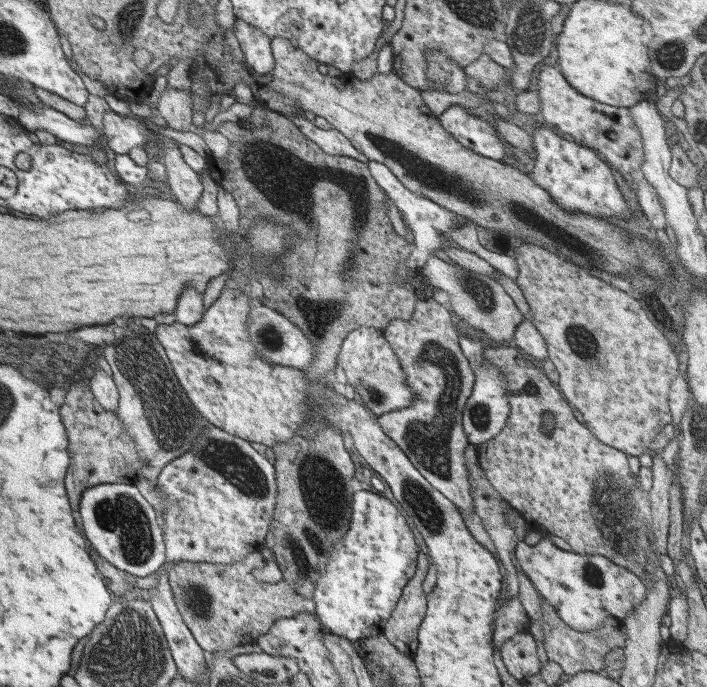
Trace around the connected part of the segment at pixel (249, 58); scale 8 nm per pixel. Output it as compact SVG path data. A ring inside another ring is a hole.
M243 20L236 21L235 34L239 40L247 64L260 75L275 68L275 57L272 54L271 38Z

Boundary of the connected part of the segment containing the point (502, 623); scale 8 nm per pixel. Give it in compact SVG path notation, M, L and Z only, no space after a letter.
M517 595L503 599L497 608L497 616L494 622L493 642L496 643L498 649L504 643L503 639L507 639L507 636L511 637L517 632L527 631L531 625Z

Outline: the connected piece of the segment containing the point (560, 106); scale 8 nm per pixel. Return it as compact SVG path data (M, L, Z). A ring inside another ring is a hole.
M543 65L538 73L536 91L541 101L538 115L547 126L564 132L573 142L596 150L613 170L625 177L631 171L641 169L644 161L643 145L628 108L609 106L587 98L576 91L555 67Z

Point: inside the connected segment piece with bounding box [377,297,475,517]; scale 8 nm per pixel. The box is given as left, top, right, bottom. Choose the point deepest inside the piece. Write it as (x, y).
(429, 432)

